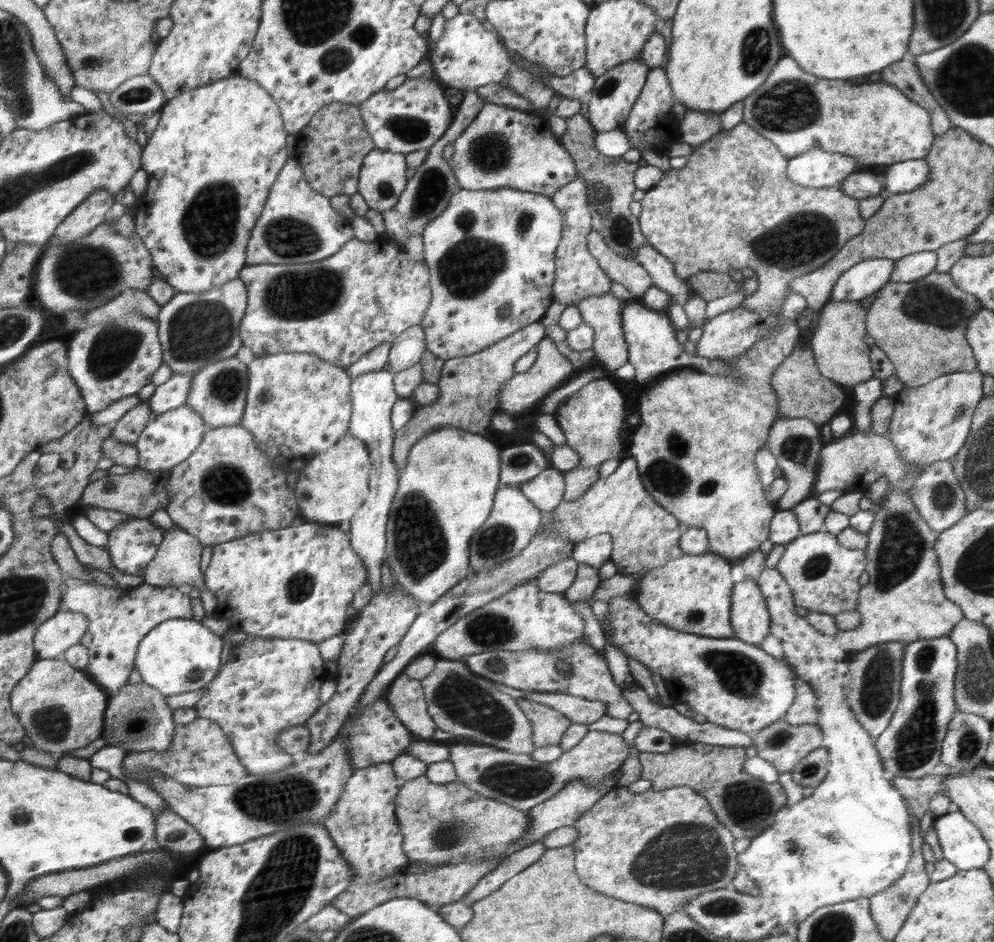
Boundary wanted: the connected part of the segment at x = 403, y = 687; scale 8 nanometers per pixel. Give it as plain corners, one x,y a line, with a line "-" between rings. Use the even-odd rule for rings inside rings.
402,673
387,690
386,699
416,738
430,740
437,726
427,711
426,695
420,679
408,678

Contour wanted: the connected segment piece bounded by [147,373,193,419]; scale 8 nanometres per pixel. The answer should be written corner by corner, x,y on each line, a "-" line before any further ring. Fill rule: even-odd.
173,373
167,382
156,387
155,392
147,400
153,414
152,419
185,404
192,377
192,373

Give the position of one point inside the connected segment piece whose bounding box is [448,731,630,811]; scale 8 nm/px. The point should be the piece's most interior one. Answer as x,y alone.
517,780

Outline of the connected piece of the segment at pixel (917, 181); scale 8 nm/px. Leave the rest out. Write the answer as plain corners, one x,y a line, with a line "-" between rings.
923,158
896,162
887,168
881,177
883,194
889,195
905,193
918,188
929,179
931,170

